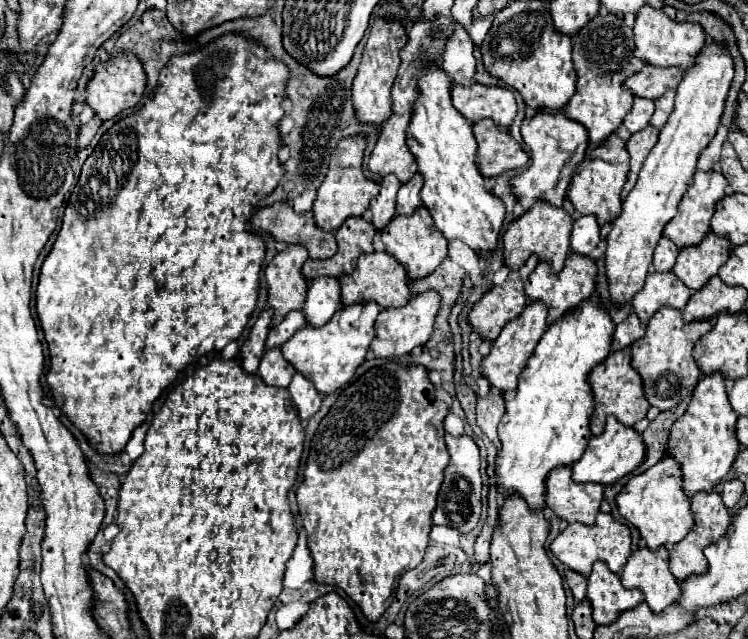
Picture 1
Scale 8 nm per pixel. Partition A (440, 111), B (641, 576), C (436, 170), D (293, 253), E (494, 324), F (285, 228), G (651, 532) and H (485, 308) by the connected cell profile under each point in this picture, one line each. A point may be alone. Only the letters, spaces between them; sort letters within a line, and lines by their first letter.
A C
B
D
E H
F
G

